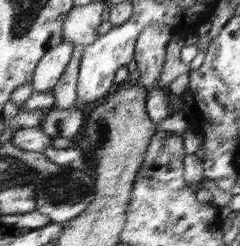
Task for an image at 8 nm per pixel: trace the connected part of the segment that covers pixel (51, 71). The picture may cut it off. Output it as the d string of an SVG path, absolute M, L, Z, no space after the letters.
M63 40L51 50L37 65L33 72L33 92L52 91L59 78L64 74L74 52L74 44Z

